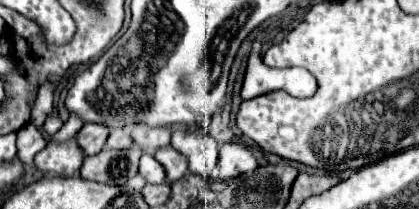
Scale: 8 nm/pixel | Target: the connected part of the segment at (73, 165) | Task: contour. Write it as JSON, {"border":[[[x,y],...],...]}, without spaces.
{"border":[[[76,137],[68,141],[50,141],[34,159],[36,169],[46,175],[62,175],[72,177],[80,169],[80,163],[84,163],[84,151],[80,151],[80,145],[76,143]]]}

